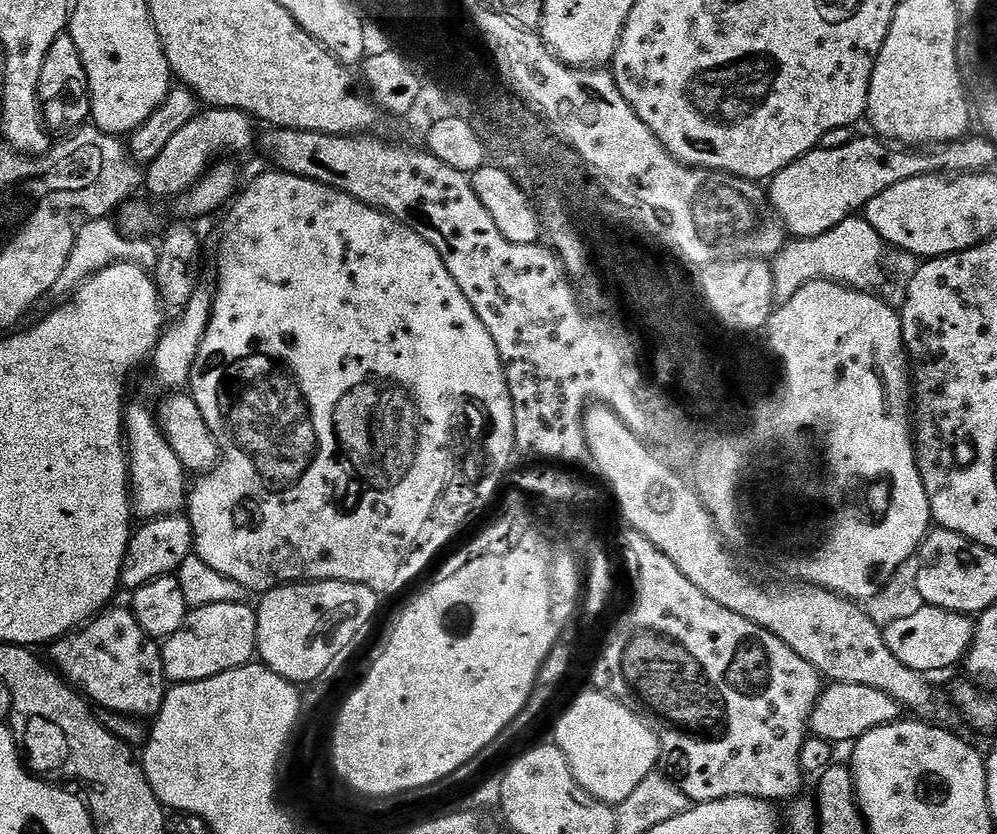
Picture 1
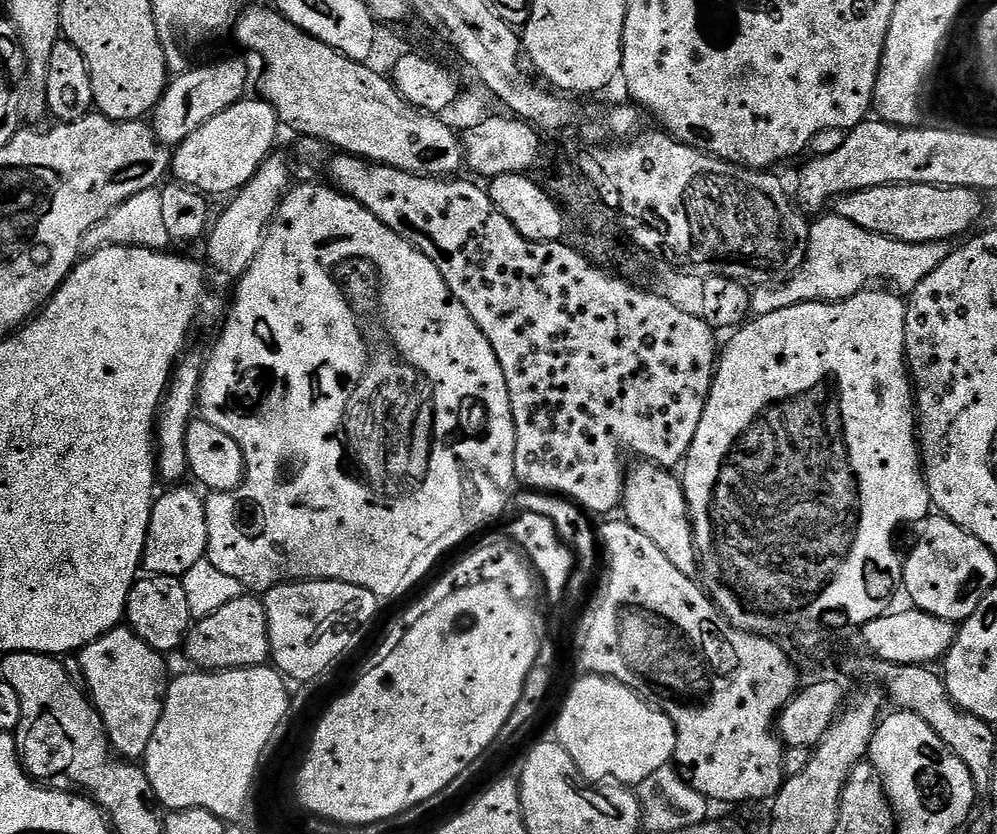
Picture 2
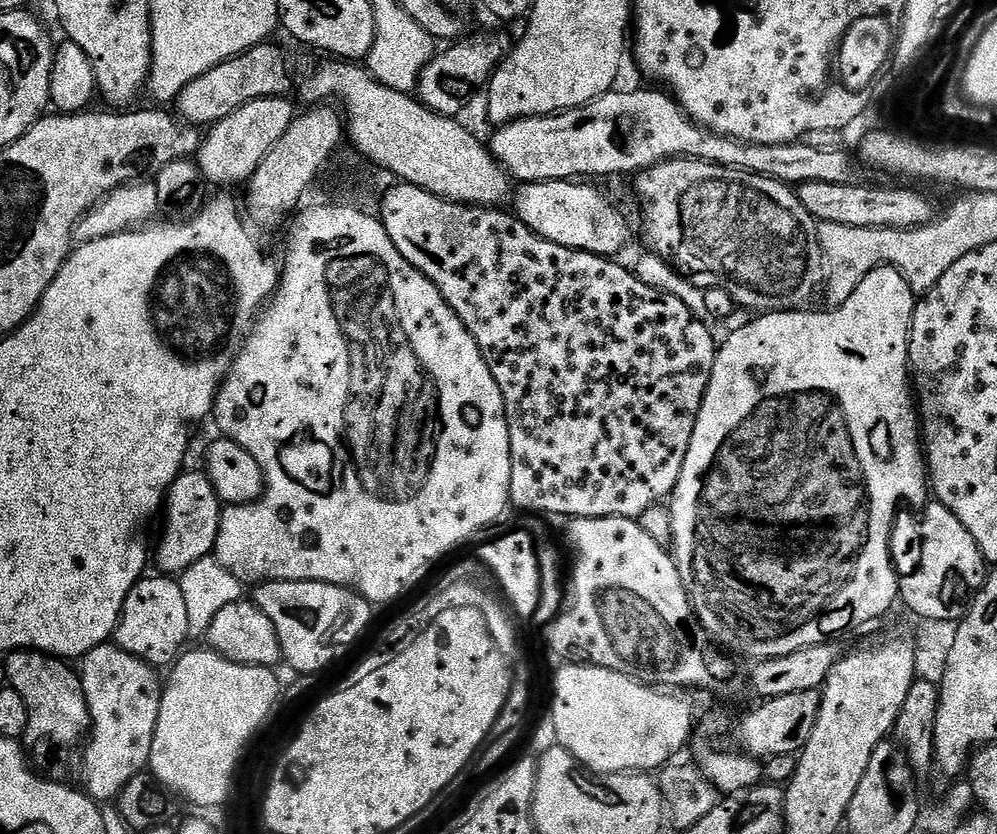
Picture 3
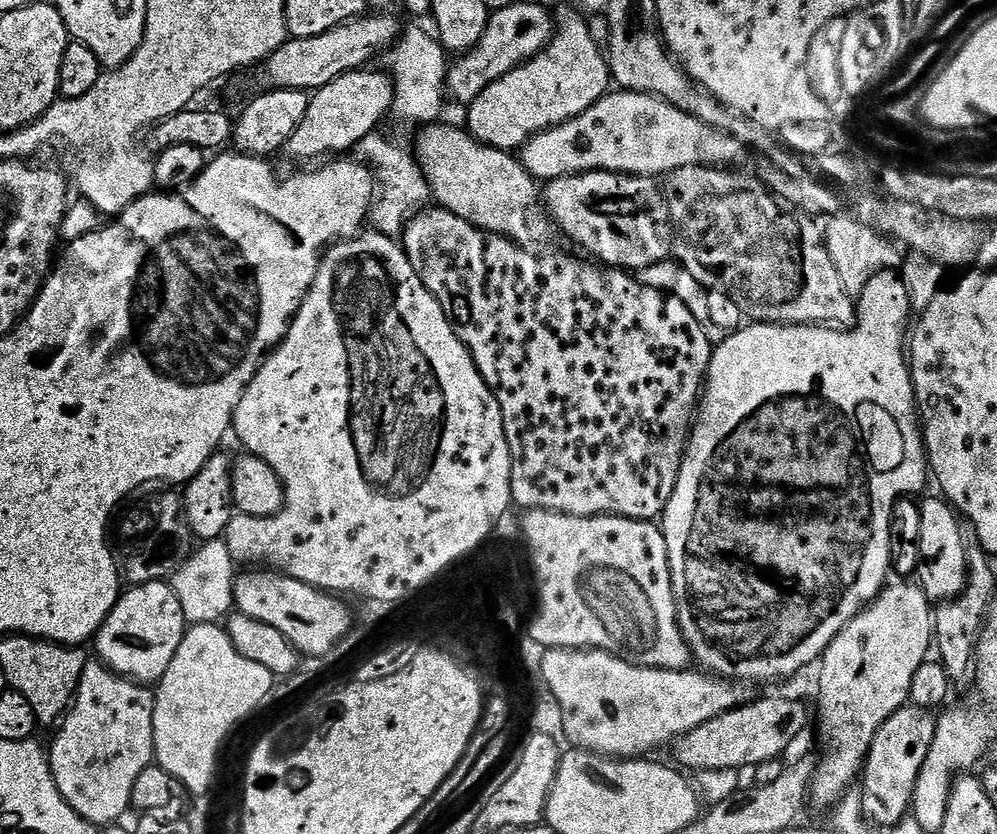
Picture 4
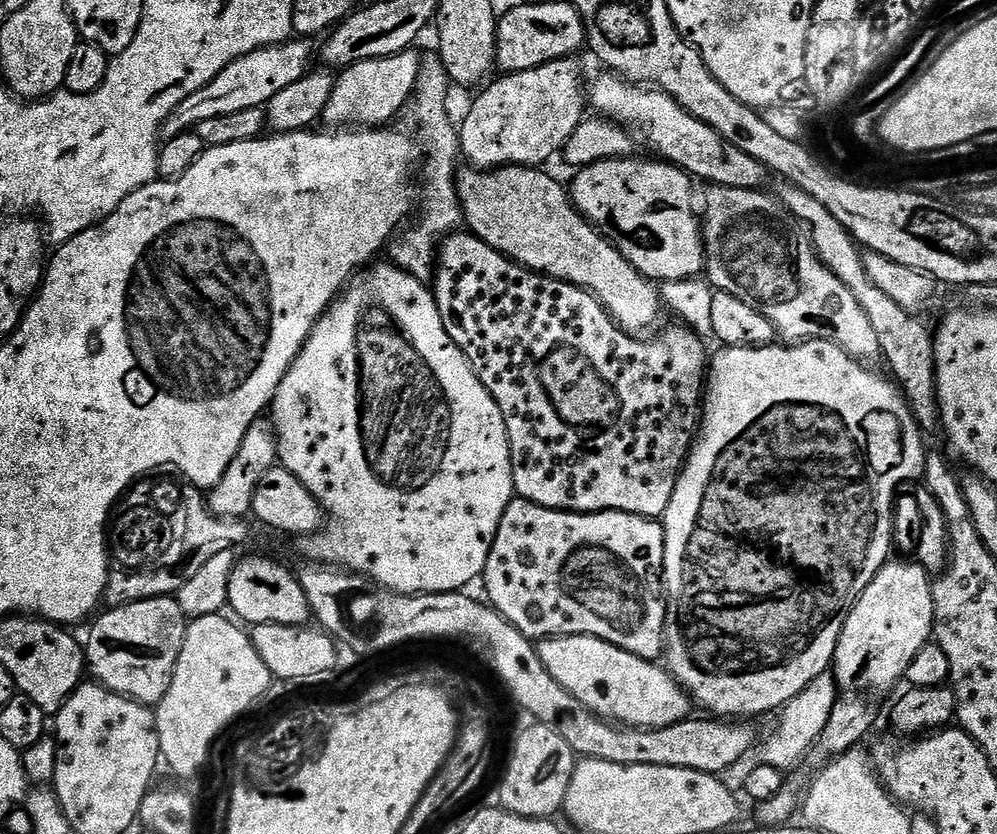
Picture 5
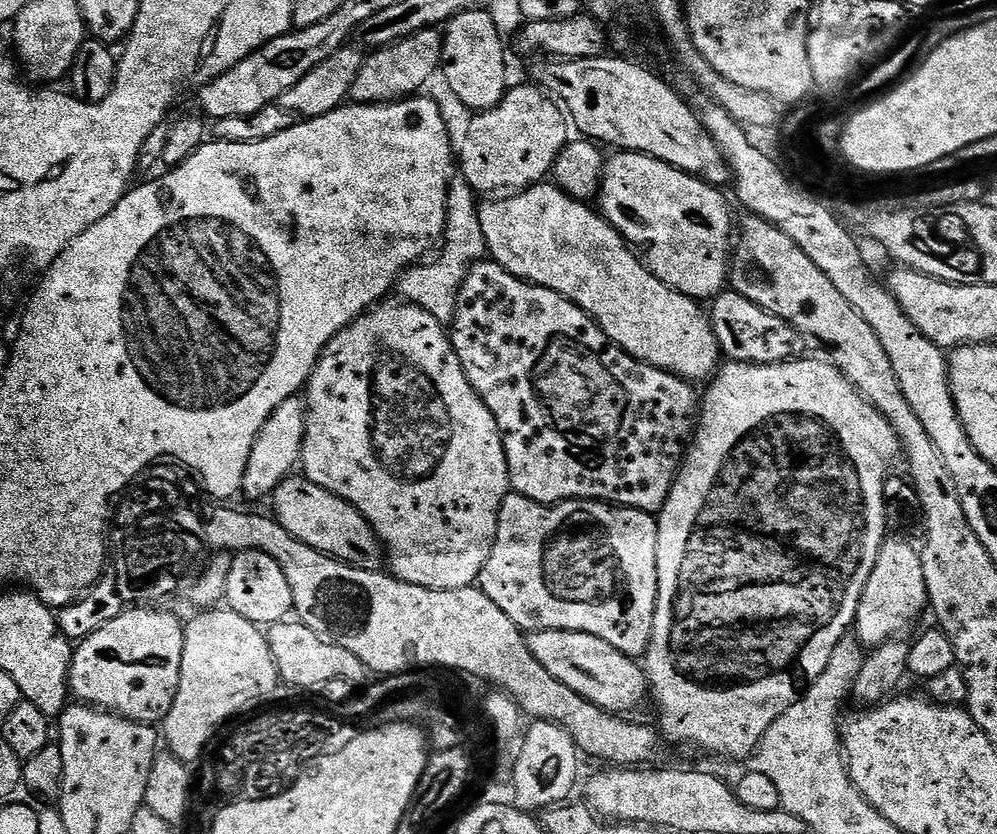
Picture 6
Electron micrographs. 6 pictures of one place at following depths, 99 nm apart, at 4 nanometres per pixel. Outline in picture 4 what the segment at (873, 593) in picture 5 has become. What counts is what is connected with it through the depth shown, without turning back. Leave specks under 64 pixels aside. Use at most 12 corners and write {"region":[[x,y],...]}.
{"region":[[919,583],[884,591],[820,657],[811,807],[861,779],[934,648]]}

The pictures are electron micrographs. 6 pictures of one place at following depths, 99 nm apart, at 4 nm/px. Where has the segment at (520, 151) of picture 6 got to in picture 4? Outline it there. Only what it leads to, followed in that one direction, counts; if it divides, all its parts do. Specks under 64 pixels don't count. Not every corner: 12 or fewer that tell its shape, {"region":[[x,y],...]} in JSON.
{"region":[[587,20],[467,105],[472,137],[504,152],[582,115],[610,88]]}

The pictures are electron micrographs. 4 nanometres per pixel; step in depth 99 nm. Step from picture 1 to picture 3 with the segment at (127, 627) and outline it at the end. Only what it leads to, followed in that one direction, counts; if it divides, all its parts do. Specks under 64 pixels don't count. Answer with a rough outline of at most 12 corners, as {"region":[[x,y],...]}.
{"region":[[115,642],[78,671],[81,785],[115,801],[149,767],[162,676]]}

